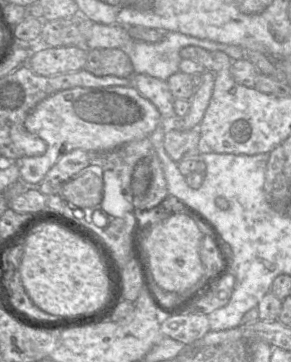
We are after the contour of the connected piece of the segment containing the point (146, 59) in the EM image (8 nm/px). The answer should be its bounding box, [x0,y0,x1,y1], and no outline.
[123,32,245,81]

